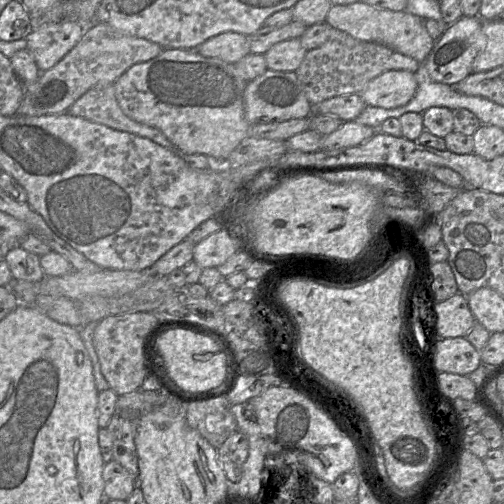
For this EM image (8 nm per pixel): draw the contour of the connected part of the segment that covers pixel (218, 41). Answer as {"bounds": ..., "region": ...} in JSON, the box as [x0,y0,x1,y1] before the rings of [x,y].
{"bounds":[196,32,250,63],"region":[[[224,32],[199,45],[196,50],[205,57],[237,63],[250,53],[248,37],[237,32]]]}

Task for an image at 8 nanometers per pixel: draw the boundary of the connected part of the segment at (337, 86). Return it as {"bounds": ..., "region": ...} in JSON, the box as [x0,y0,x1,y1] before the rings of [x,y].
{"bounds":[295,27,418,106],"region":[[[330,27],[327,41],[307,51],[295,73],[308,101],[314,106],[336,96],[360,94],[370,80],[385,71],[407,70],[415,73],[418,67],[417,60],[384,44],[358,40]]]}

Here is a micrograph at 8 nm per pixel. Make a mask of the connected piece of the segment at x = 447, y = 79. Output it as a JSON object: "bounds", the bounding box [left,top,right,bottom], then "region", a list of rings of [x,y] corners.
{"bounds":[426,16,484,85],"region":[[[462,16],[450,25],[436,41],[426,59],[426,68],[432,80],[455,85],[472,72],[473,62],[484,47],[483,21],[479,16]]]}

